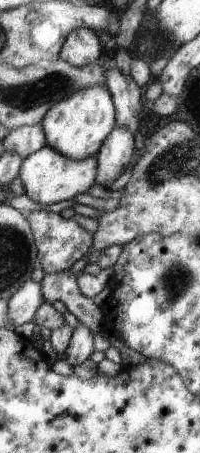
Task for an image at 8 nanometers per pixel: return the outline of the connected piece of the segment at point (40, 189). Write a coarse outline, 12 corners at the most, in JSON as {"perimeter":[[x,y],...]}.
{"perimeter":[[46,144],[23,159],[26,195],[52,205],[96,183],[96,156],[70,159]]}

